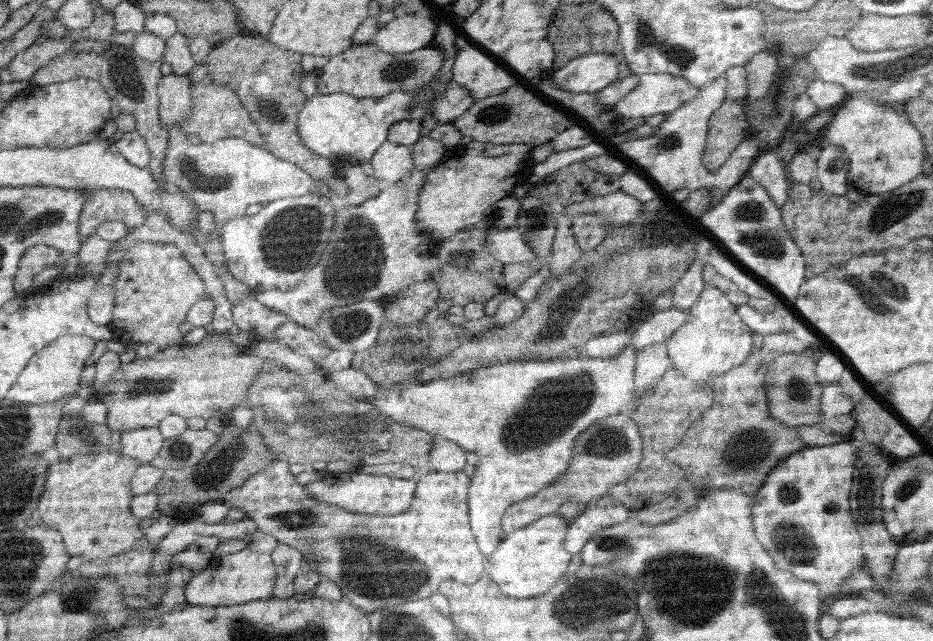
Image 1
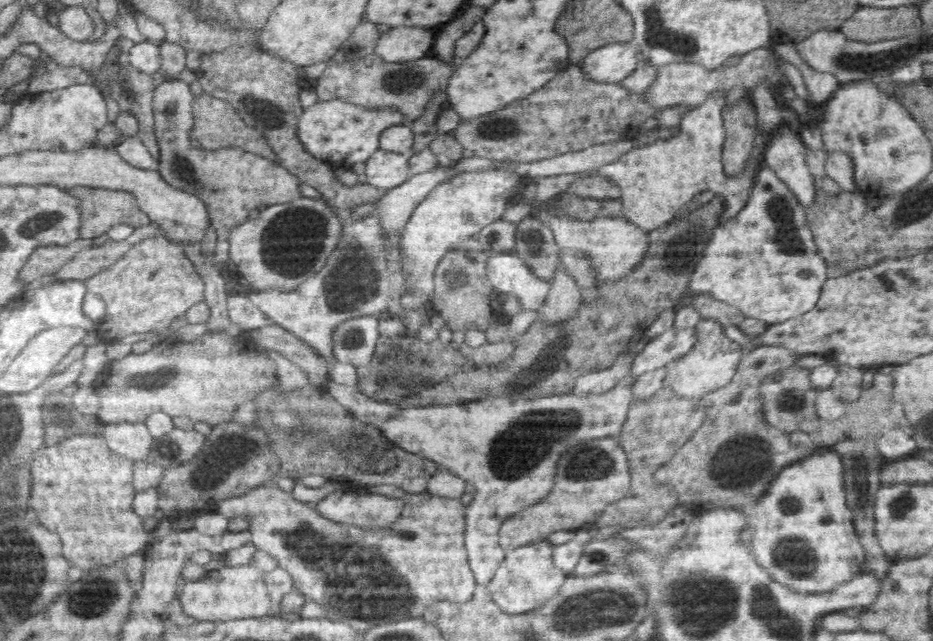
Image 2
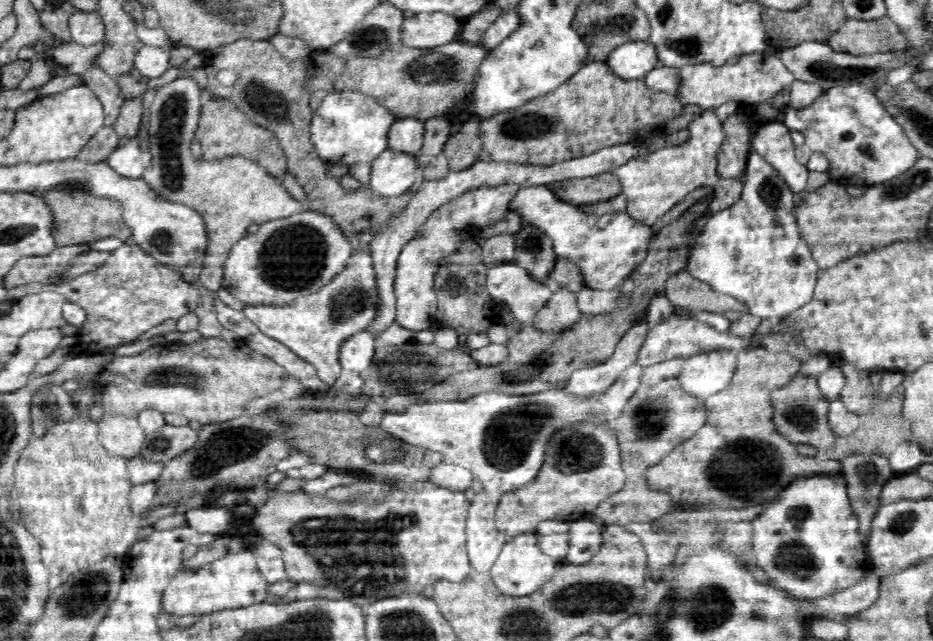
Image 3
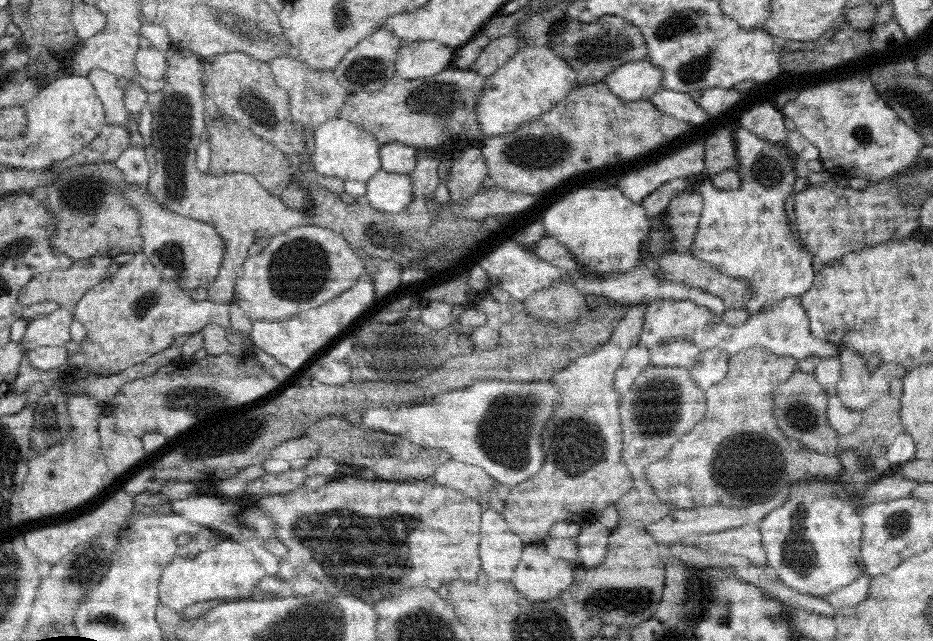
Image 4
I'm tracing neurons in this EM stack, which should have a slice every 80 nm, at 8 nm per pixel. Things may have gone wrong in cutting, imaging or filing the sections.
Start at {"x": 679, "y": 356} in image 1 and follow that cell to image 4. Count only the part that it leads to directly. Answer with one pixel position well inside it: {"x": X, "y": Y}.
{"x": 710, "y": 366}

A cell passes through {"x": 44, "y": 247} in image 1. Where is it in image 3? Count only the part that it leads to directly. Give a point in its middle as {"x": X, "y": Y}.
{"x": 45, "y": 269}

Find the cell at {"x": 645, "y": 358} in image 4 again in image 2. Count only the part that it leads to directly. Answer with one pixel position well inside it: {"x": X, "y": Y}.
{"x": 510, "y": 449}

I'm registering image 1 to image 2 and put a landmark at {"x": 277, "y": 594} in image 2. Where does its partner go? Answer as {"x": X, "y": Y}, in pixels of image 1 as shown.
{"x": 285, "y": 576}

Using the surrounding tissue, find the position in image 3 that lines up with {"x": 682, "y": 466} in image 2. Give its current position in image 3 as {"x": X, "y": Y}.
{"x": 682, "y": 463}

